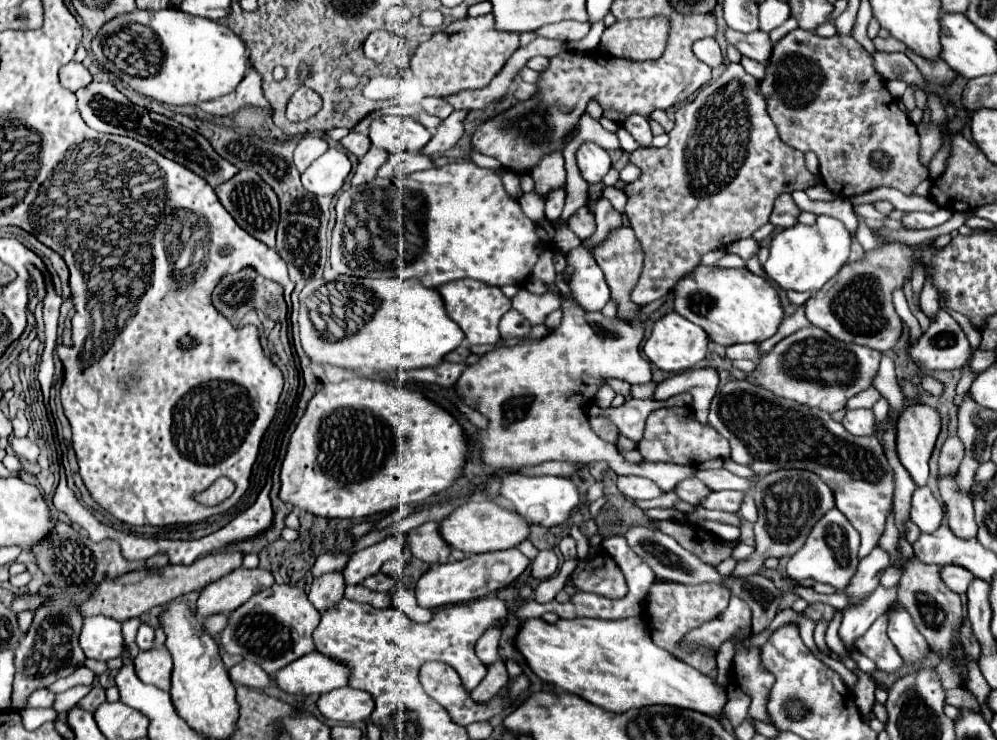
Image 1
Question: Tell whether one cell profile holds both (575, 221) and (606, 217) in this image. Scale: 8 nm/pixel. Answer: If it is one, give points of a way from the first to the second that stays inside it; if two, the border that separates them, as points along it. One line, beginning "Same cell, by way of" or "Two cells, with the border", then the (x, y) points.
Two cells, with the border (582, 241), (586, 240), (587, 238), (590, 238), (596, 232), (596, 216), (594, 211)

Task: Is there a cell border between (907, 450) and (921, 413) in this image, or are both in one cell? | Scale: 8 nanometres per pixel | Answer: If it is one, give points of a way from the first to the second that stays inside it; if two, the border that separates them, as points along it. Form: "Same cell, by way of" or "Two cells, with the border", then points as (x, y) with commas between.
Same cell, by way of (909, 450), (926, 435)

